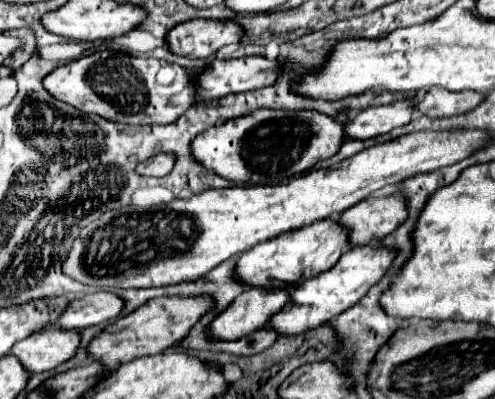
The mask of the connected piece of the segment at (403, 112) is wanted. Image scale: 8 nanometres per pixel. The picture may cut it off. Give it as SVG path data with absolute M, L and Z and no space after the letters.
M401 100L401 102L379 106L379 108L367 108L347 122L345 138L369 140L375 136L383 136L391 132L393 128L399 128L411 122L413 110L415 108L411 100Z

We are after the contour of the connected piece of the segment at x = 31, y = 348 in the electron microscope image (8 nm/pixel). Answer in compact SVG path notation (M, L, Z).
M47 326L47 330L37 330L29 338L13 344L9 354L15 356L29 374L47 372L73 358L79 348L79 340L77 330Z

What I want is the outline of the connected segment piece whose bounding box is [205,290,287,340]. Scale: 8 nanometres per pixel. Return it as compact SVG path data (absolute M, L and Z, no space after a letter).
M245 290L227 310L215 316L205 334L209 340L245 338L251 332L261 330L263 322L267 322L283 302L287 302L287 294L283 294L283 290L271 290L271 294L263 294L263 290Z

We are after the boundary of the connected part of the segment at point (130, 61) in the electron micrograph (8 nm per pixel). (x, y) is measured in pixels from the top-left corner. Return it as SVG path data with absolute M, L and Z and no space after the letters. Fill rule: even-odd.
M99 50L65 66L55 68L43 78L43 88L57 100L75 106L85 114L97 114L105 120L123 124L171 124L179 118L195 98L191 74L181 66L173 66L175 80L167 86L157 82L157 72L165 66L163 60L133 58L115 50Z

